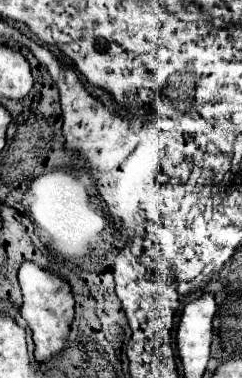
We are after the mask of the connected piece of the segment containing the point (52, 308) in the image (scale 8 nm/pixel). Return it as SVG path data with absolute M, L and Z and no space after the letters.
M24 261L18 269L18 281L22 287L22 307L20 313L26 319L28 327L32 329L32 339L34 339L34 357L36 361L46 361L48 357L60 353L64 349L68 331L70 331L70 313L74 313L74 297L72 297L72 287L66 279L60 275L42 269L40 265L32 261Z

